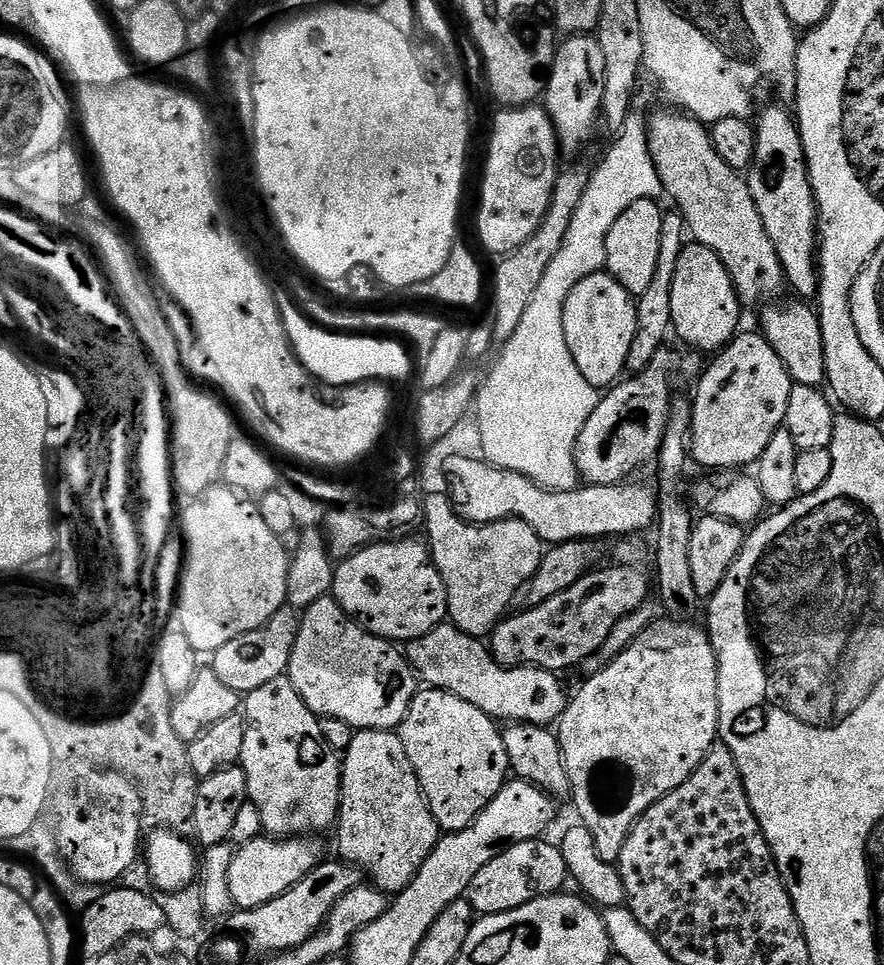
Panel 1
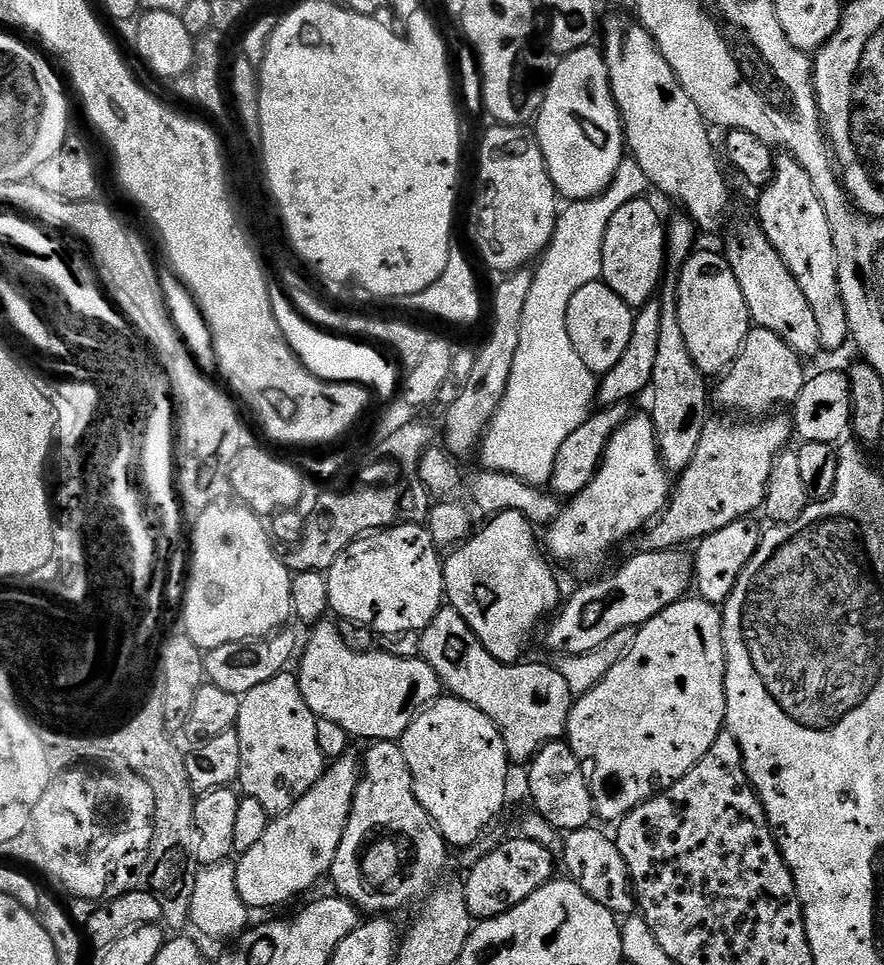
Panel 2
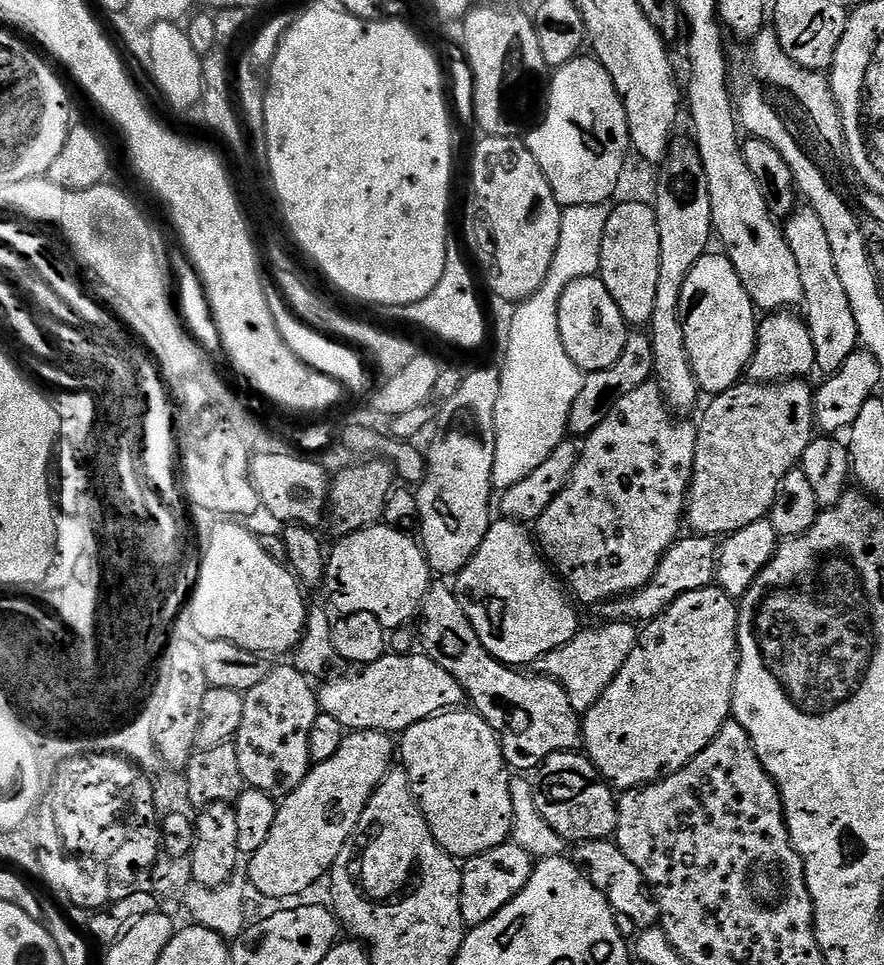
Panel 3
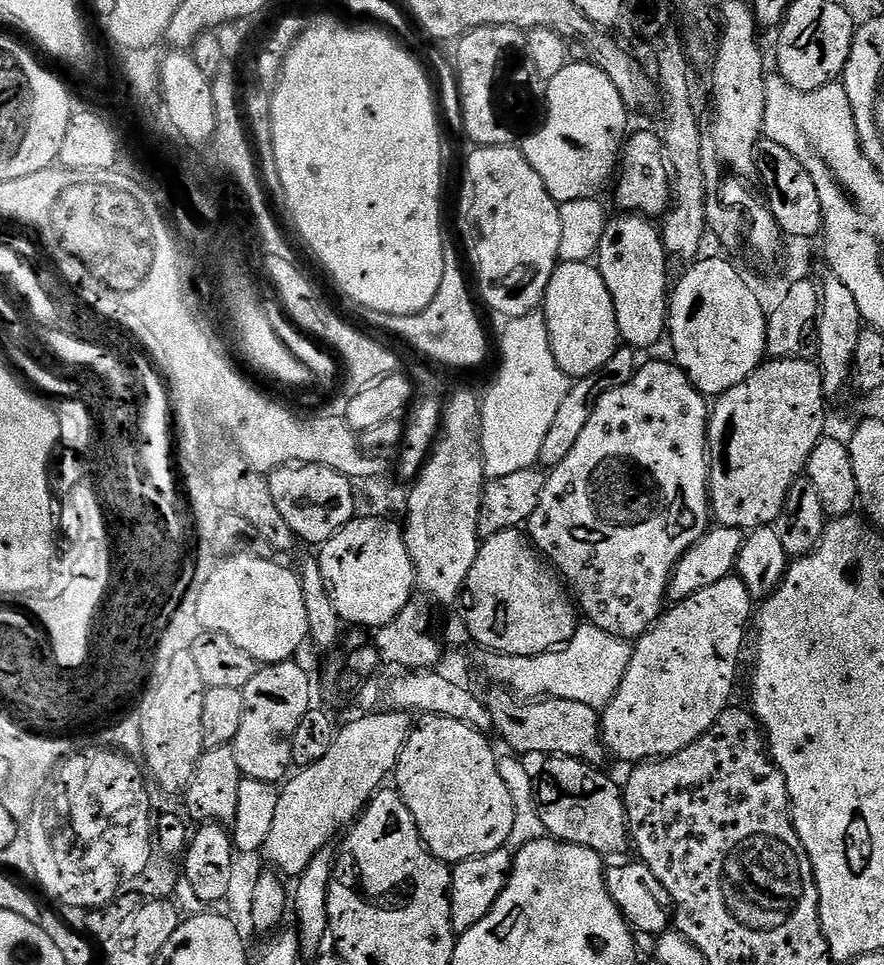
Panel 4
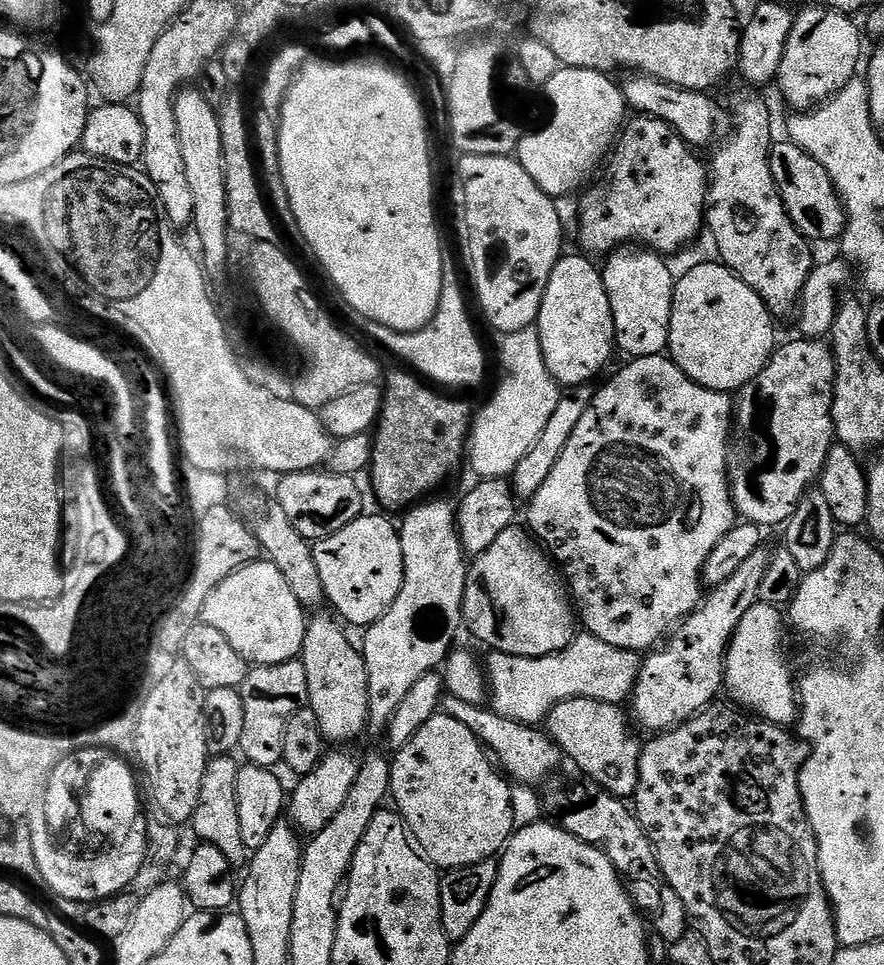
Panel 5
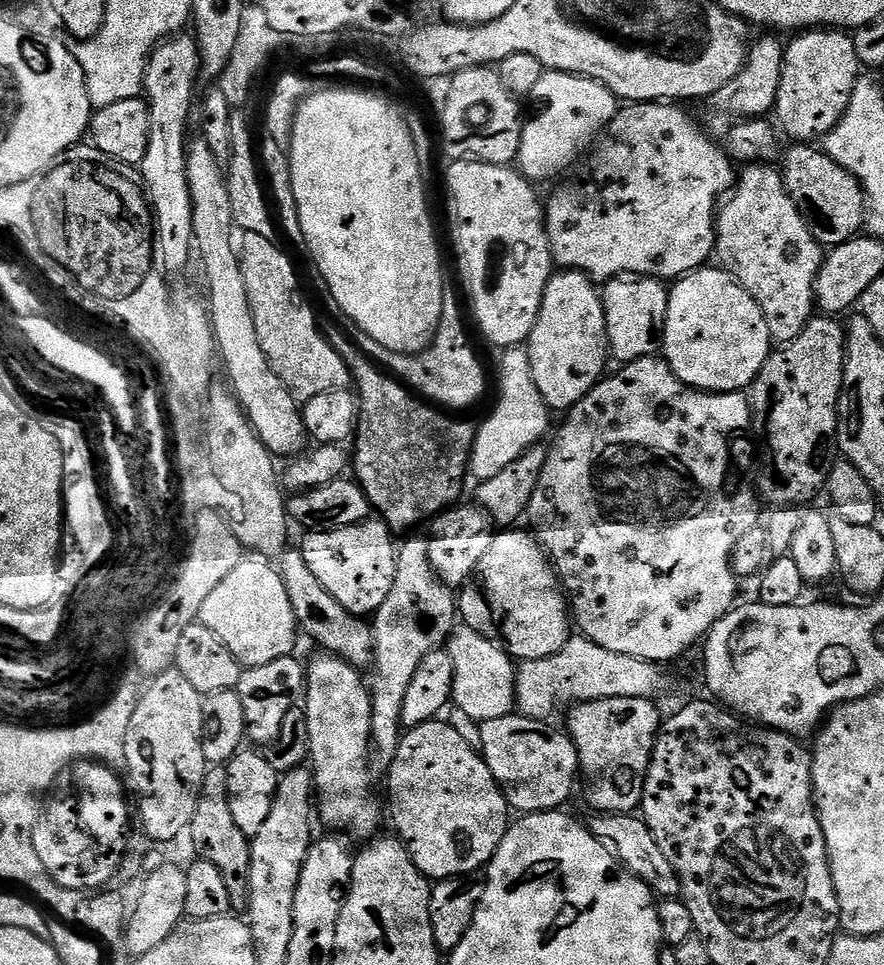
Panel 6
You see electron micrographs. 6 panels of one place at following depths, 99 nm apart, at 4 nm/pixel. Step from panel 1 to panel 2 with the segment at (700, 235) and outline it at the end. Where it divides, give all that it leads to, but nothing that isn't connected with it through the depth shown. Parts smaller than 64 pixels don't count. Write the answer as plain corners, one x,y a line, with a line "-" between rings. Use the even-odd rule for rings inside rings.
628,14
616,15
620,16
610,17
605,24
603,21
602,51
614,102
624,123
627,151
631,159
638,162
640,172
646,174
653,189
677,200
697,229
712,232
723,226
732,204
732,192
724,177
725,165
718,155
717,145
715,148
708,137
710,125
639,19
632,17
631,20

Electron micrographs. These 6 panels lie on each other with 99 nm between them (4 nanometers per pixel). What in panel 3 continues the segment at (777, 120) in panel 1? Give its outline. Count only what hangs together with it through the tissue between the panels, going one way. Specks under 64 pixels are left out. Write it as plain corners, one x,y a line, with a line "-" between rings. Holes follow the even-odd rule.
800,206
783,221
782,227
790,251
798,262
798,275
802,278
802,304
808,307
806,323
810,338
814,338
816,368
824,374
831,374
838,371
852,352
857,351
860,344
858,322
854,322
854,310
850,306
850,298
846,298
846,286
842,286
842,278
838,278
834,250
830,250
830,238
826,238
822,218
818,218
810,206

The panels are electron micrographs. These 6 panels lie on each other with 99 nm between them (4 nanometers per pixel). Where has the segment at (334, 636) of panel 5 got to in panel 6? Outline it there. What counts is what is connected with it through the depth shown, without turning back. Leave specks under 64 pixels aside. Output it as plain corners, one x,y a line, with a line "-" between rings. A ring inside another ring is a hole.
320,654
312,665
307,665
306,699
302,707
306,726
310,726
308,755
318,793
318,820
333,833
367,842
381,831
380,800
372,789
372,768
368,765
368,748
370,752
372,744
372,693
365,677
363,680
360,676
363,675
341,656

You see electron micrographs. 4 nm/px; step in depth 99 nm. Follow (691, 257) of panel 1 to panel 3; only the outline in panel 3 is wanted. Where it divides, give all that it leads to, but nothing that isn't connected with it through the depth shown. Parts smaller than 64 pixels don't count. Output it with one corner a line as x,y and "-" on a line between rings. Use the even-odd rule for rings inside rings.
704,255
694,266
694,270
690,270
690,274
686,278
686,286
682,286
682,298
680,299
680,315
684,321
686,354
690,358
690,366
694,370
696,384
704,394
725,392
741,383
756,349
756,326
758,323
758,309
752,303
750,294
746,294
746,286
742,286
742,278
738,278
738,270
734,270
734,266
729,262
727,256
712,255

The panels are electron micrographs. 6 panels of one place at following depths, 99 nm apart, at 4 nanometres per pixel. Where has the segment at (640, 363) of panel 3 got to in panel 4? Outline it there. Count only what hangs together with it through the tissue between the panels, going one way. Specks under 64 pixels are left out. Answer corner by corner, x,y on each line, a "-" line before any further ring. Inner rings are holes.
621,346
602,370
598,370
589,376
579,377
569,387
566,398
562,398
562,406
558,408
558,415
554,418
554,426
550,426
550,434
542,442
542,450
538,461
539,467
544,470
551,470
570,454
570,449
578,442
578,437
582,435
582,430
586,427
586,422
590,422
590,414
594,414
594,406
602,394
610,394
610,390
618,390
618,386
626,386
630,378
636,372
638,367
637,353
627,346

